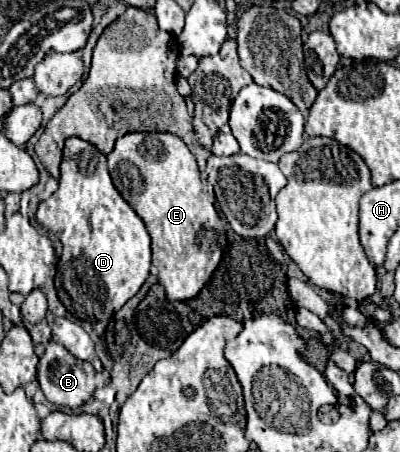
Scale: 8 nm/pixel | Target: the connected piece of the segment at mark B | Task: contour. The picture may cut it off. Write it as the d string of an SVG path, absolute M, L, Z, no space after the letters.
M51 341L51 343L45 347L43 357L39 359L37 381L39 381L45 397L47 397L51 403L63 405L63 407L69 407L69 409L81 407L81 405L93 395L93 391L95 391L97 387L105 385L103 375L97 373L91 363L75 359L63 345L59 345L59 343L55 343L55 341Z

